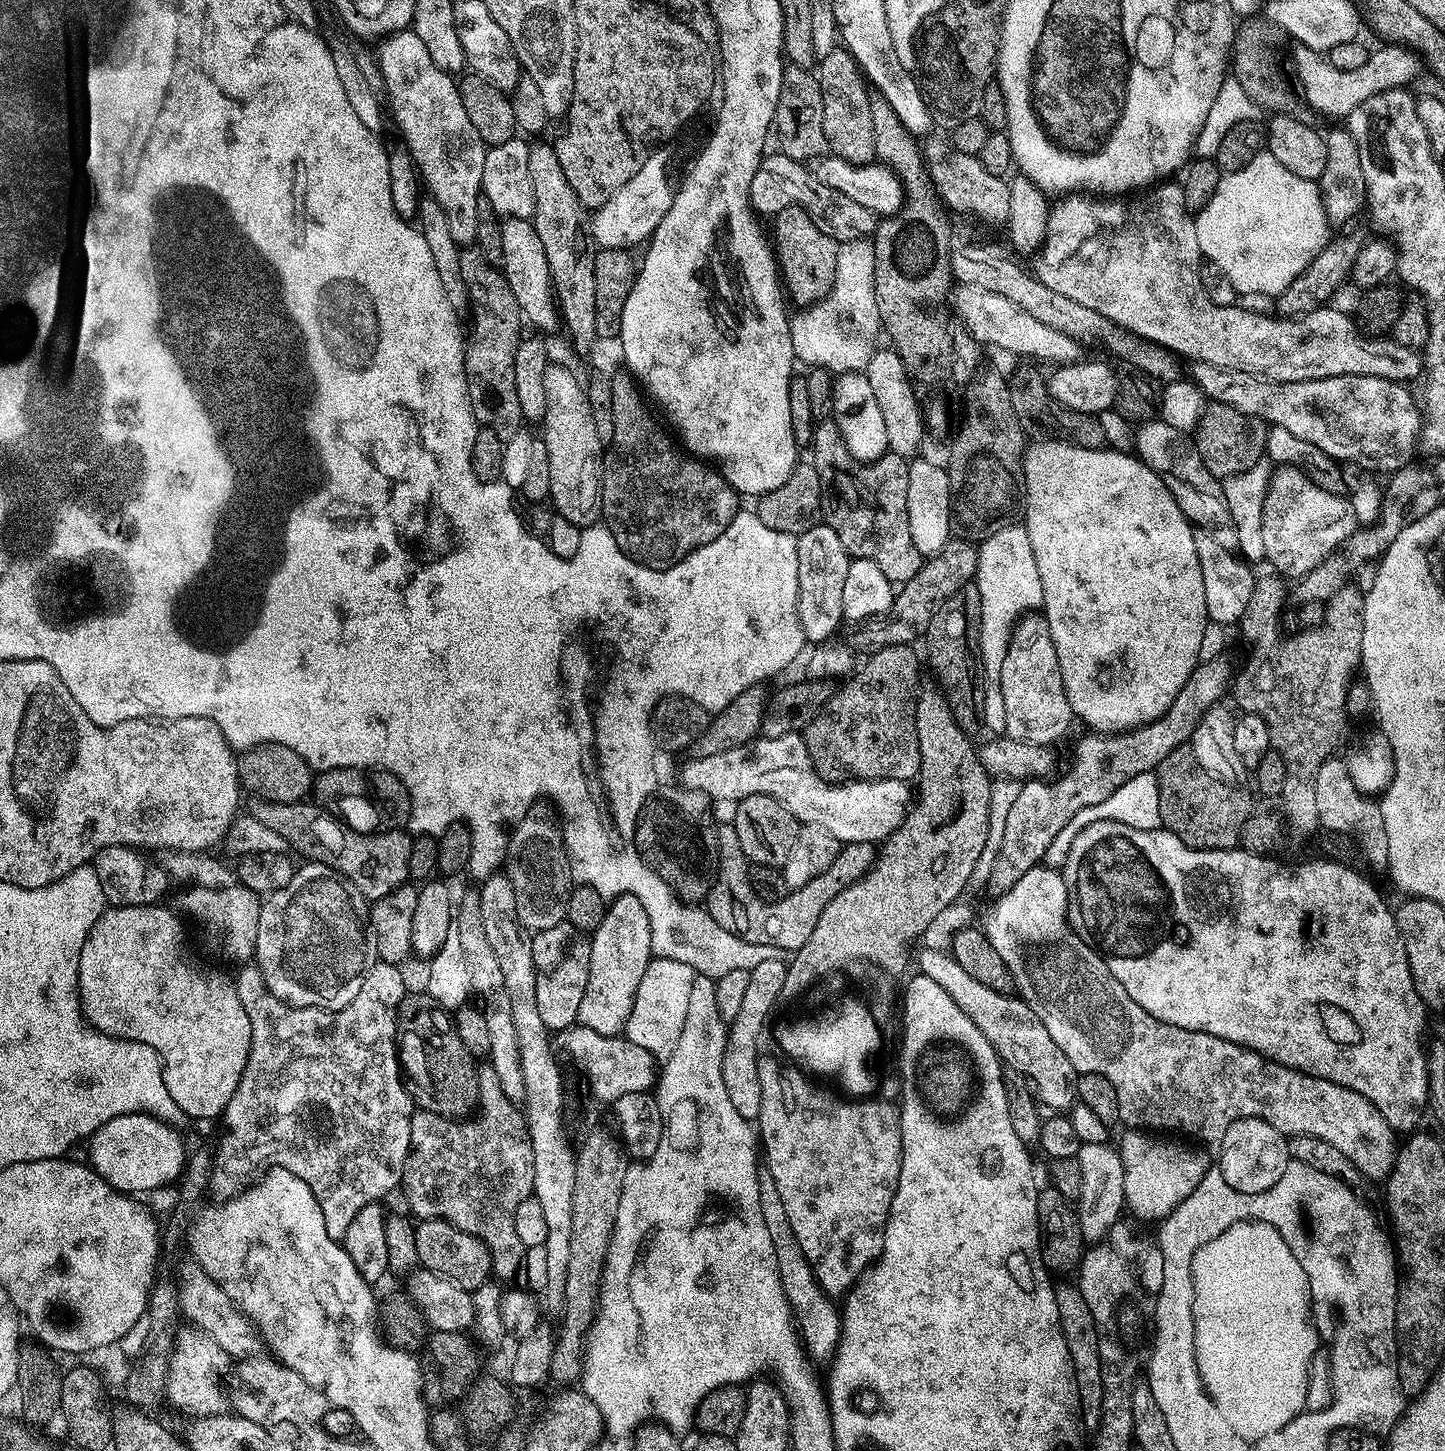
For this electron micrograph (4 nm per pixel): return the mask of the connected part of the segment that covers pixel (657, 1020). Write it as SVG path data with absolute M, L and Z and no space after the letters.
M653 957L645 974L642 974L641 985L638 986L638 993L635 995L635 1008L631 1010L624 1031L625 1037L628 1039L631 1036L632 1028L652 1028L652 1036L660 1036L660 1040L652 1040L652 1044L644 1044L642 1048L650 1050L653 1056L662 1060L672 1056L685 1025L694 976L693 968L684 962Z

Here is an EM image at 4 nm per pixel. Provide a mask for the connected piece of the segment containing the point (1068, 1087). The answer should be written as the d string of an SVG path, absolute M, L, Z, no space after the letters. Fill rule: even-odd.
M928 948L920 956L919 975L926 978L934 978L954 1002L958 1002L958 1010L986 1034L986 1042L994 1046L994 1050L1000 1055L1001 1061L1010 1066L1019 1075L1030 1081L1035 1095L1040 1104L1049 1104L1058 1110L1071 1109L1077 1103L1076 1077L1074 1066L1070 1066L1070 1058L1062 1054L1058 1042L1050 1038L1046 1026L1042 1026L1042 1018L1034 1014L1034 1010L1028 1005L1028 1001L1016 994L1002 994L982 981L970 978L962 966L947 951L935 952Z

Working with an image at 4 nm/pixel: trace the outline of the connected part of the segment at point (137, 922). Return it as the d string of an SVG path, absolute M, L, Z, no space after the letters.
M147 904L146 906L122 906L121 908L105 907L104 913L94 922L86 942L82 946L80 955L80 1011L84 1013L85 1021L97 1032L104 1036L110 1036L113 1040L133 1040L150 1046L161 1057L172 1063L172 1076L170 1072L170 1098L182 1106L185 1117L196 1120L212 1120L223 1117L226 1102L230 1102L231 1095L238 1088L238 1082L242 1078L242 1070L246 1070L246 1058L250 1050L250 1018L246 1018L246 1006L242 1006L238 999L238 990L233 977L223 976L220 972L195 972L188 968L184 961L184 948L180 945L180 920L171 907L164 908L160 904Z

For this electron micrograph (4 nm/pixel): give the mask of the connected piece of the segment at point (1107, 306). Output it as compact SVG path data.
M1160 182L1151 190L1137 195L1135 198L1093 198L1088 194L1070 194L1058 204L1051 205L1048 214L1048 229L1044 235L1044 247L1039 255L1038 268L1035 275L1040 277L1042 283L1050 286L1050 290L1058 290L1058 294L1066 294L1066 298L1074 298L1074 302L1082 302L1082 306L1090 306L1090 310L1098 310L1106 318L1110 318L1116 324L1123 325L1129 332L1171 352L1178 352L1182 356L1189 356L1192 362L1208 364L1212 368L1229 368L1239 372L1255 372L1262 374L1265 380L1282 382L1306 382L1307 380L1321 380L1331 376L1377 376L1387 380L1401 382L1415 381L1422 372L1422 356L1417 349L1398 346L1391 338L1369 338L1360 331L1355 319L1344 312L1339 312L1333 306L1315 308L1307 312L1305 316L1295 318L1281 318L1279 315L1263 316L1260 312L1251 312L1248 308L1240 308L1236 304L1219 304L1210 298L1210 294L1204 289L1202 275L1202 253L1198 246L1198 230L1193 213L1186 206L1186 194L1184 185L1180 182Z

